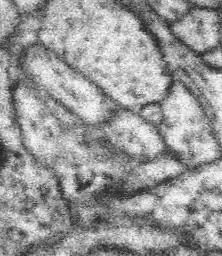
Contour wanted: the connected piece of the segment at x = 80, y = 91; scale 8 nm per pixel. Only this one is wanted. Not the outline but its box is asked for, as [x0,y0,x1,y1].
[25,45,133,126]

